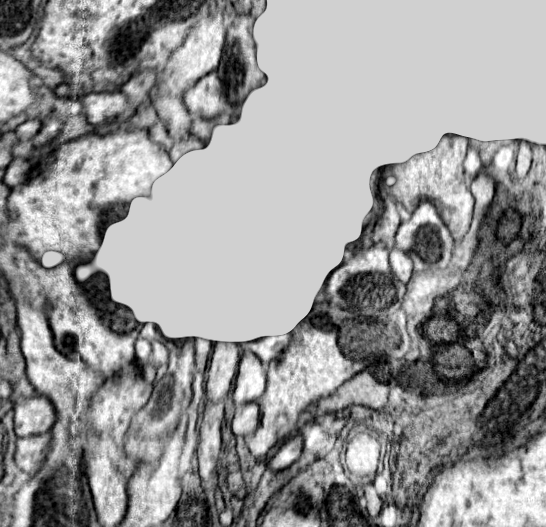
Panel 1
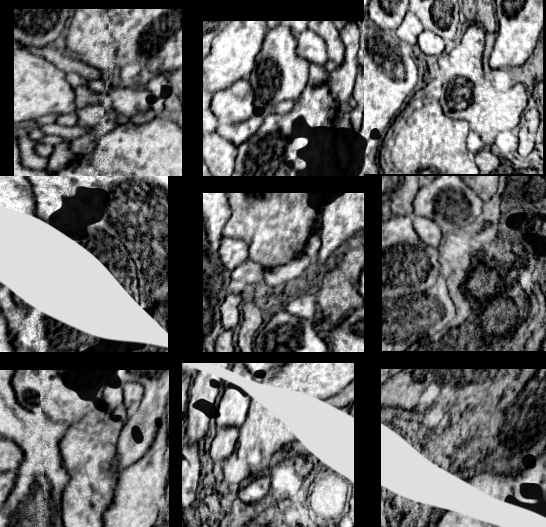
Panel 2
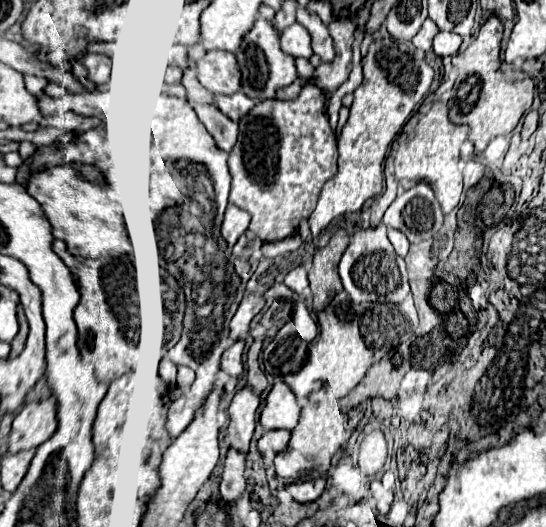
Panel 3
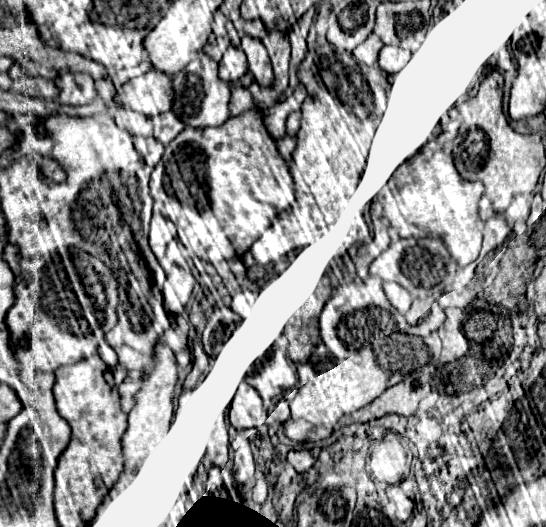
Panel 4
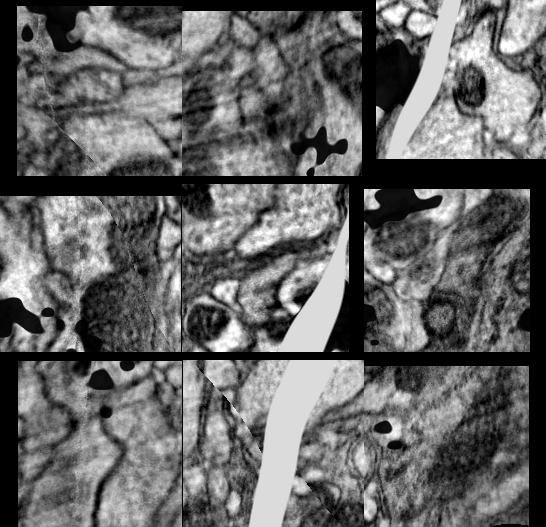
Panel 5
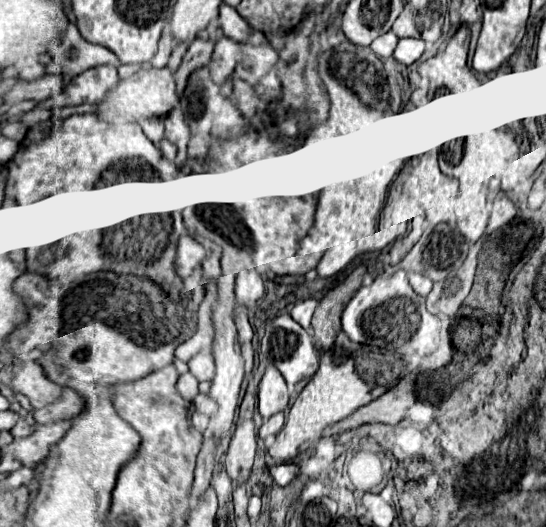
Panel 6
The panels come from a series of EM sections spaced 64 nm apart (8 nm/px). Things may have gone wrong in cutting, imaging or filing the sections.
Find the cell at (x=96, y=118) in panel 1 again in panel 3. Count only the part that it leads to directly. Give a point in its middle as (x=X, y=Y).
(x=87, y=104)

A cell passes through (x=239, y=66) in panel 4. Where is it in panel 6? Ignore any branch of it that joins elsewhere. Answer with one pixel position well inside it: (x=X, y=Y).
(x=222, y=64)

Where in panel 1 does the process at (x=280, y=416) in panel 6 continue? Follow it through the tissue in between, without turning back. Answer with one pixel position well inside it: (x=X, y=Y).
(x=246, y=420)

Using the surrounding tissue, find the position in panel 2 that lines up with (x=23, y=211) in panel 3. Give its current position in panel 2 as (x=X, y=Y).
(x=17, y=192)

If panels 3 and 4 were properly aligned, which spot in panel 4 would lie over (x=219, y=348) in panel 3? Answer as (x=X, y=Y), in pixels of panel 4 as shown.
(x=159, y=331)

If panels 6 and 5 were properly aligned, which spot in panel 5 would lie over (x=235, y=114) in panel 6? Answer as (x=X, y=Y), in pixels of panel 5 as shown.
(x=237, y=122)

